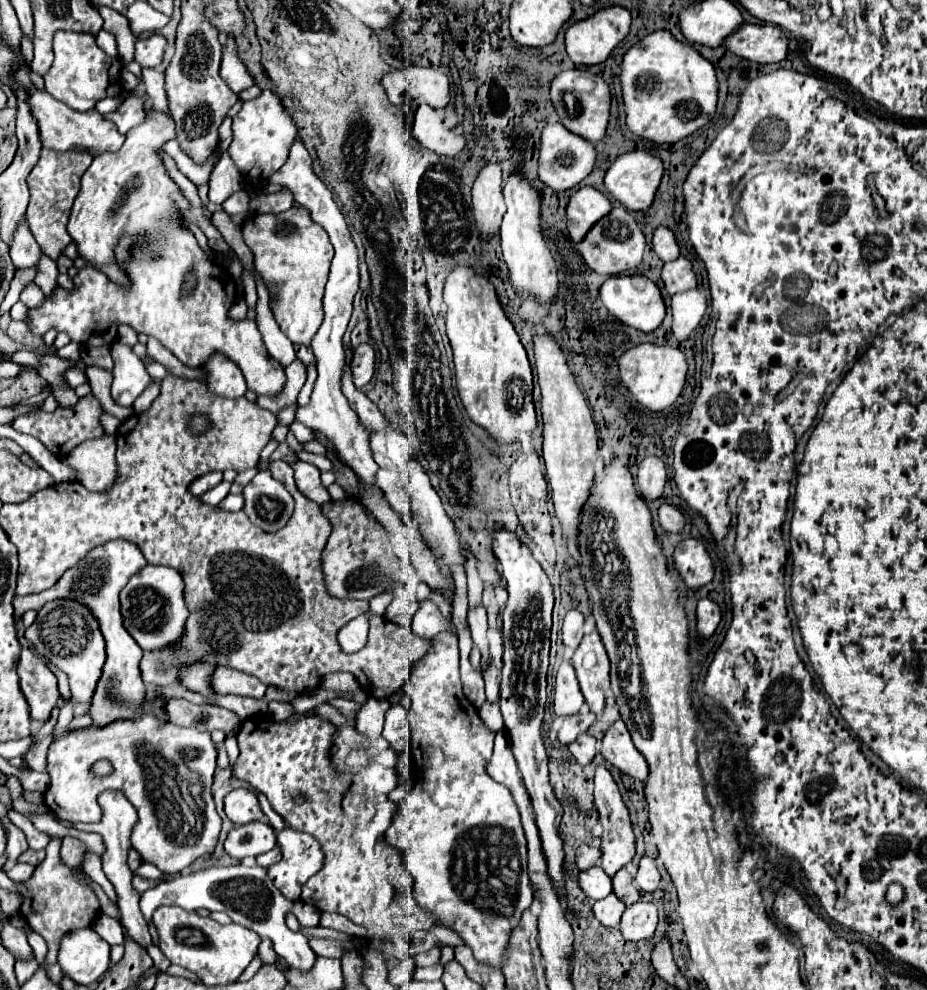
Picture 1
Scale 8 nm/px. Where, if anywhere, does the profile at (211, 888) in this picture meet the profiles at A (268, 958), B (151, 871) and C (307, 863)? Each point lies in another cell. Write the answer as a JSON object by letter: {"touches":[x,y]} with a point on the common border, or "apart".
{"A":{"touches":[271,944]},"B":{"touches":[169,880]},"C":{"touches":[270,876]}}

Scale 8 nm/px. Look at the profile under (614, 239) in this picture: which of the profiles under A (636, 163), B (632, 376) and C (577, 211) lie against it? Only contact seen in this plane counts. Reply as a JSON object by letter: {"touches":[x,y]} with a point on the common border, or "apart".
{"A":{"touches":[624,207]},"B":"apart","C":{"touches":[595,223]}}

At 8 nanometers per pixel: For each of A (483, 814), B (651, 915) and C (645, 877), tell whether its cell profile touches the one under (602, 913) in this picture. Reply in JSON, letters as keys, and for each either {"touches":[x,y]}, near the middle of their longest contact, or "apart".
{"A":"apart","B":{"touches":[621,915]},"C":"apart"}

